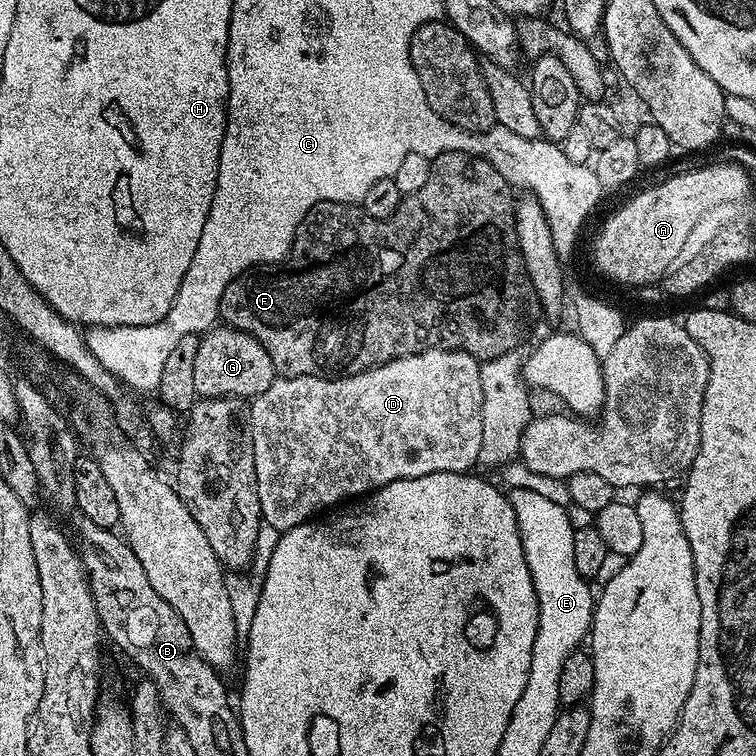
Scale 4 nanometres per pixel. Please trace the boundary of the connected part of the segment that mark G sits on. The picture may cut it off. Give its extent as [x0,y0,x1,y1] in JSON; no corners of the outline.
[194,326,277,398]

